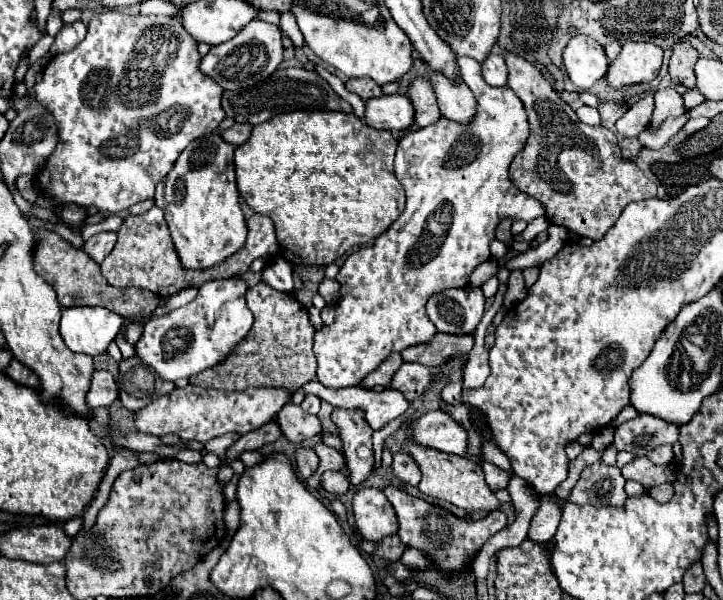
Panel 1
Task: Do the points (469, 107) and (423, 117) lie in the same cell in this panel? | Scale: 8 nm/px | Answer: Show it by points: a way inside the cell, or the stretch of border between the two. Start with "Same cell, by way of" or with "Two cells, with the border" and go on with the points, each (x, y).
Two cells, with the border (429, 78), (433, 91), (435, 91), (435, 95), (437, 96), (437, 103), (439, 104), (439, 109), (441, 110), (442, 116)

